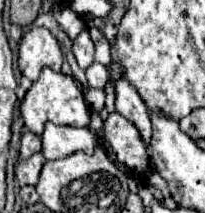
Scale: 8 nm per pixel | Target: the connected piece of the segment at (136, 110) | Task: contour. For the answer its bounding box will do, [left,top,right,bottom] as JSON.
[115,77,151,145]

